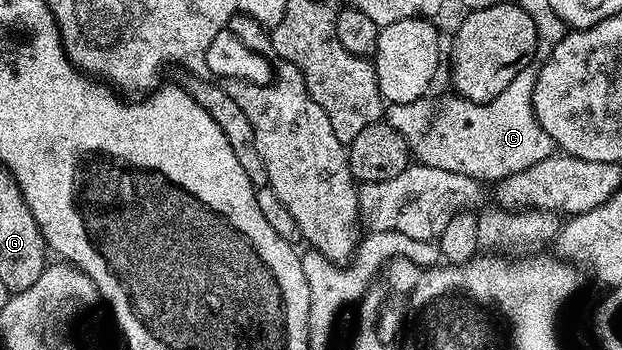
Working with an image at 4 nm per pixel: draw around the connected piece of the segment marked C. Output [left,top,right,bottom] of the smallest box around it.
[424,68,556,185]

